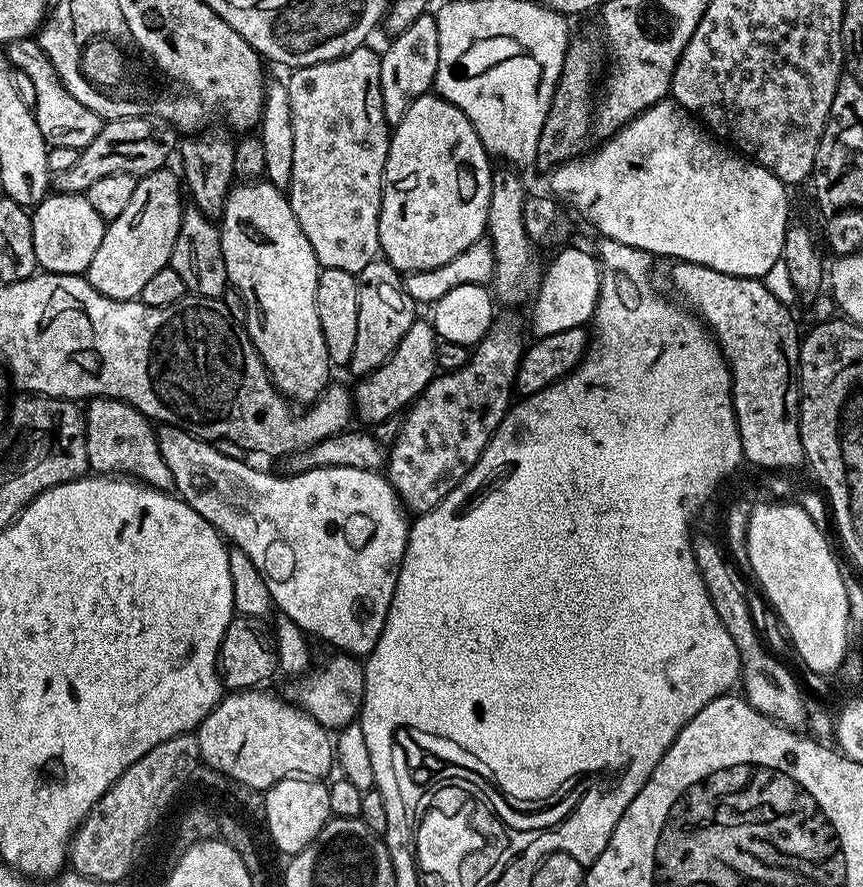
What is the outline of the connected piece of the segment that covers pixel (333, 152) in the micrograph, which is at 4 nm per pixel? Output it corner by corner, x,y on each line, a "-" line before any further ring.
361,46
350,50
345,56
339,56
336,60
327,60
321,64
311,64
305,68
295,69
286,83
290,94
290,110
294,122
294,162
292,163
292,183
287,189
288,205
294,210
294,218
298,218
298,226
302,226
302,234
314,246
314,254
318,258
321,268
333,268
334,270
346,270
353,274
359,274
370,262
381,255
380,235
378,234
378,222
380,221
380,203
384,193
384,171
386,170
386,158
388,157
388,141
390,139
390,125
384,117
382,106
382,90
380,89
380,58
381,53
375,52
369,46

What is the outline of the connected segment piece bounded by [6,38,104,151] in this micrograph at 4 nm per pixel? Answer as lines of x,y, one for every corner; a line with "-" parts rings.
37,39
14,40
6,48
8,62
15,71
22,71
32,79
37,90
36,102
33,106
35,120
42,136
49,147
60,146
74,148
78,151
85,148
101,132
104,120
82,102
74,98
64,86
54,70
53,64
46,58
46,50
42,50

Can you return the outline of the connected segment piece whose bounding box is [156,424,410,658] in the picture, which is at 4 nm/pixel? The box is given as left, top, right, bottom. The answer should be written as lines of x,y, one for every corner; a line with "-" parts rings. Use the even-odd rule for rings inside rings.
160,424
156,437
158,438
158,450
162,450
162,458
166,458
166,466
170,466
170,474
174,474
175,491
180,499
186,501
194,510
198,510
198,514
202,514
202,518
206,518
206,522
214,525
225,541
241,548
246,554
246,558
250,558
250,562
254,562
254,566
258,566
262,578
266,578
266,582
270,586
273,605
279,611
281,608
286,614
285,617
295,623
309,637
317,636
318,639
333,644
336,650
349,656
368,657
382,634
386,614
392,611
392,595
394,594
400,563
406,550
410,527
406,509
400,503
396,491
392,489
392,483
388,481
387,475
370,469
314,468
308,466
305,467
305,472
296,472
293,476
267,476
266,473
259,472
258,469
251,468
250,465
243,464
242,461
235,460
234,457
227,456
224,452
219,452
216,449
219,447
215,443
201,440
199,436
191,436
186,430
182,430
173,424

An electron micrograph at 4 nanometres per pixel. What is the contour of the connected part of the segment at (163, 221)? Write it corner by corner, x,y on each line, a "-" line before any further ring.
167,167
160,168
156,172
151,172
149,176
141,176
136,181
136,189
130,197
130,203
126,205
126,210
118,214
118,218
107,221
102,246
98,246
98,251
94,253
94,258
90,258
90,266
86,273
86,279
98,294
106,294
106,298
115,300
135,300
142,294
142,286
153,276
158,274
158,270
169,267
174,242
180,233
180,223
184,217
186,200
180,197
182,194
182,180
175,172
168,172

